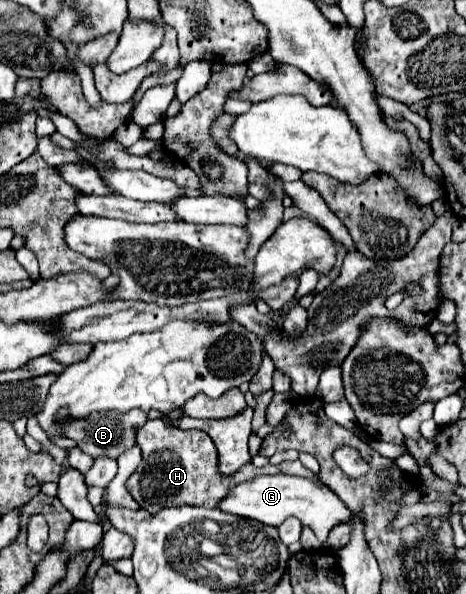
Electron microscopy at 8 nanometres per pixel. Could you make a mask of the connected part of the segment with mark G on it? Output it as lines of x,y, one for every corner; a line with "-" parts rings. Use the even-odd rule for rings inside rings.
261,474
249,482
241,482
227,492
227,496
217,504
217,508
227,514
251,518
269,526
279,526
287,516
295,516
301,520
303,526
309,526
321,542
327,540
327,534
333,526
349,522
351,518
351,510
337,498
337,494
333,494
333,490
329,490
327,486
319,486
307,478
287,474

